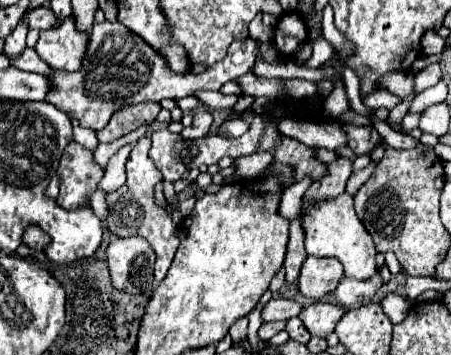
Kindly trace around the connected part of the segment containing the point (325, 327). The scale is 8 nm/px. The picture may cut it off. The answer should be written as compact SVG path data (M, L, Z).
M318 301L318 303L304 307L300 313L300 319L310 335L326 337L334 331L334 327L342 315L344 315L344 309L340 305Z

